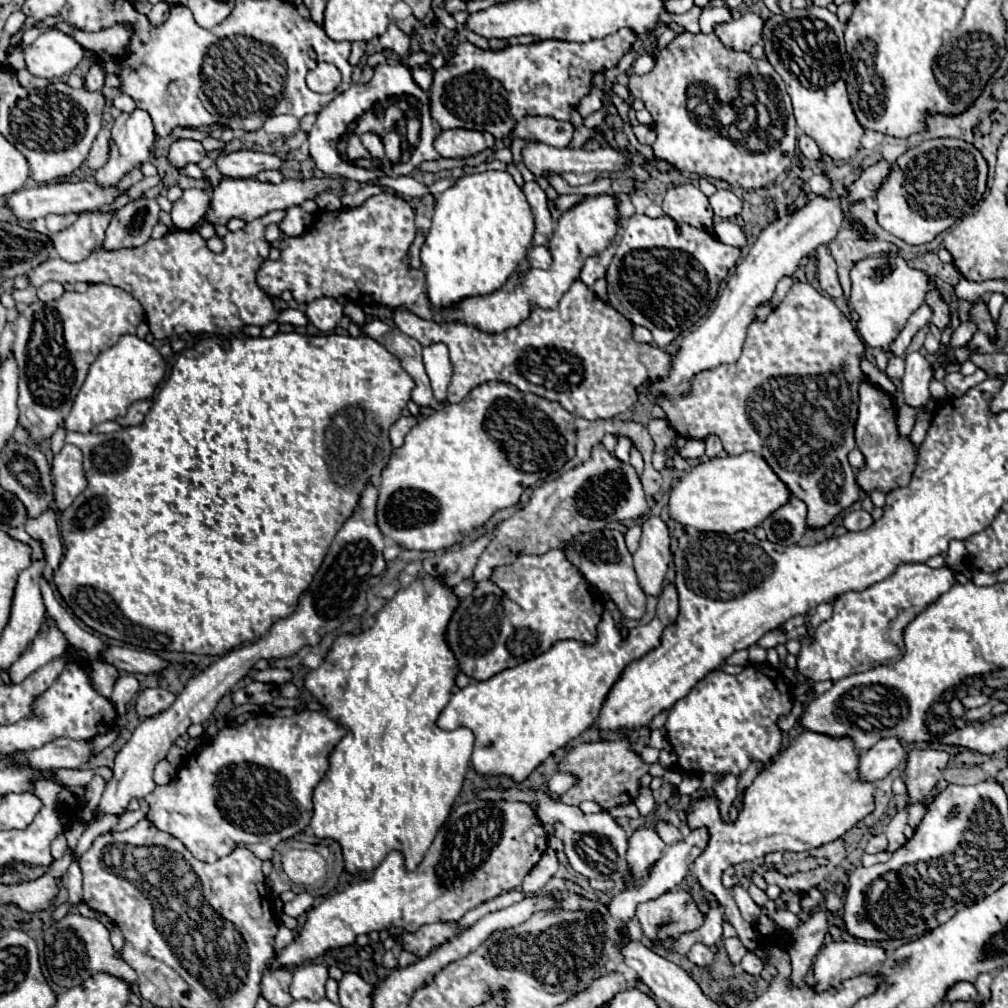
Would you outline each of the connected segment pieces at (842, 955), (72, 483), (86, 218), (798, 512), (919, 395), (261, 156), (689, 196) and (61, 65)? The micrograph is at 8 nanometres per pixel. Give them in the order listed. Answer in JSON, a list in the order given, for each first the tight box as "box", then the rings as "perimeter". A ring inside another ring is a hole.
[{"box":[813,941,885,993],"perimeter":[[[837,941],[823,945],[813,965],[813,989],[821,993],[847,979],[873,973],[873,967],[877,967],[881,959],[885,959],[885,951],[873,943]]]},{"box":[51,445,87,513],"perimeter":[[[65,445],[59,455],[53,457],[51,469],[55,477],[55,505],[57,513],[63,513],[81,491],[87,487],[87,479],[83,473],[83,455],[77,445]]]},{"box":[51,211,113,263],"perimeter":[[[101,211],[79,215],[79,219],[71,227],[51,237],[57,255],[69,263],[87,259],[97,247],[101,247],[101,239],[105,237],[105,227],[109,225],[111,215],[113,213]]]},{"box":[763,497,807,545],"perimeter":[[[791,497],[791,501],[777,509],[769,519],[763,521],[763,529],[771,543],[797,545],[807,531],[807,507],[801,499]]]},{"box":[901,353,933,409],"perimeter":[[[909,353],[905,357],[905,375],[901,379],[901,391],[909,407],[919,409],[931,399],[929,393],[931,377],[933,377],[933,369],[921,353]]]},{"box":[215,151,283,177],"perimeter":[[[235,151],[229,155],[221,155],[215,163],[225,177],[255,177],[261,171],[283,169],[283,159],[257,151]]]},{"box":[663,183,713,231],"perimeter":[[[691,183],[671,187],[663,199],[663,211],[677,225],[713,231],[713,209],[709,207],[709,199]]]},{"box":[25,29,83,79],"perimeter":[[[53,29],[39,35],[25,49],[25,63],[35,77],[55,79],[71,73],[81,63],[83,51],[73,35]]]}]

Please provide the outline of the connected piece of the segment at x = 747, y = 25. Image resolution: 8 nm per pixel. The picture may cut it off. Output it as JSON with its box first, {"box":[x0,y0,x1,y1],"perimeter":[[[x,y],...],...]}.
{"box":[715,13,765,51],"perimeter":[[[745,13],[731,23],[715,25],[715,35],[735,51],[751,51],[753,45],[763,43],[763,25],[765,19],[761,15]]]}

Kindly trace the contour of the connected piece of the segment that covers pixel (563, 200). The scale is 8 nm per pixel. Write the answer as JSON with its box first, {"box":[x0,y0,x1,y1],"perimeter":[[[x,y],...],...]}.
{"box":[555,195,581,213],"perimeter":[[[559,195],[557,201],[555,201],[555,207],[563,213],[563,211],[567,211],[569,207],[573,207],[577,201],[581,201],[579,195]]]}

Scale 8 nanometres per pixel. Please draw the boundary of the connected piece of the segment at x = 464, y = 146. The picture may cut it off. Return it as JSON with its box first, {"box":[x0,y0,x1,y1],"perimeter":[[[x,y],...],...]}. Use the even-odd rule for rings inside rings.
{"box":[435,131,495,159],"perimeter":[[[439,131],[435,139],[435,149],[443,157],[467,159],[485,149],[495,149],[495,139],[493,135],[481,131]]]}

